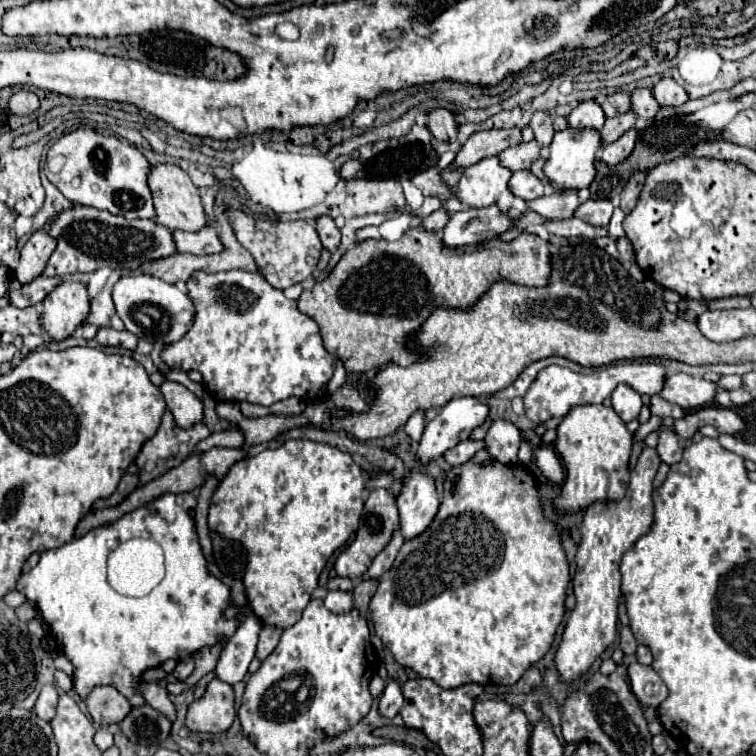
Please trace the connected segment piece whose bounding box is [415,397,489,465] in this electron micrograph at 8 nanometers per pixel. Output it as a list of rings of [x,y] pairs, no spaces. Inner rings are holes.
[[[457,397],[453,401],[449,401],[445,407],[441,407],[439,415],[427,423],[425,427],[425,433],[419,441],[419,447],[415,451],[415,459],[421,463],[421,465],[427,465],[429,461],[441,457],[445,451],[453,449],[457,443],[469,439],[469,433],[481,425],[489,415],[489,409],[485,405],[485,399],[483,397]]]

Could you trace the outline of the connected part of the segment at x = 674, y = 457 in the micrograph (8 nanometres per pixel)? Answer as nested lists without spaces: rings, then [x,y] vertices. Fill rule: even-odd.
[[[663,429],[661,431],[659,445],[657,445],[657,453],[659,453],[661,461],[667,463],[667,465],[679,463],[679,459],[683,457],[683,447],[679,443],[679,437],[671,429]]]

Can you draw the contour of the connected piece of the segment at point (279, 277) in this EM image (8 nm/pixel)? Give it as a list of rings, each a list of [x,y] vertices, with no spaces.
[[[229,211],[227,215],[239,243],[255,257],[259,273],[263,273],[275,289],[301,283],[315,271],[323,245],[313,221],[257,221],[243,211]]]

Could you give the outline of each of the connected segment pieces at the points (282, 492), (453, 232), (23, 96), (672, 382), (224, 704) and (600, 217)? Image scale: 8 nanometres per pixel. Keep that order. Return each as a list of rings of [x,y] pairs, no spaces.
[[[289,439],[277,449],[265,449],[255,457],[243,457],[233,463],[219,481],[209,507],[209,529],[225,539],[239,541],[247,549],[243,585],[249,607],[263,625],[287,629],[301,619],[327,561],[345,547],[357,531],[363,511],[361,487],[365,487],[363,471],[349,453],[309,439]]]
[[[497,205],[485,209],[465,209],[449,217],[443,227],[443,243],[447,247],[475,245],[511,229],[511,221],[505,213],[499,213]]]
[[[19,91],[19,93],[11,95],[9,109],[15,115],[33,115],[39,109],[39,97],[31,91]]]
[[[685,373],[667,375],[667,383],[659,393],[665,401],[679,405],[681,409],[699,409],[705,405],[713,405],[713,397],[717,393],[717,385],[705,379],[697,379]]]
[[[213,679],[205,695],[187,709],[187,729],[195,733],[223,733],[235,721],[235,695],[229,683]]]
[[[589,199],[589,201],[585,201],[585,203],[581,203],[581,205],[577,207],[575,217],[583,219],[583,221],[589,223],[589,225],[599,225],[599,227],[603,227],[603,225],[609,223],[611,213],[613,213],[611,201],[607,201],[607,199],[591,201],[591,199]]]

